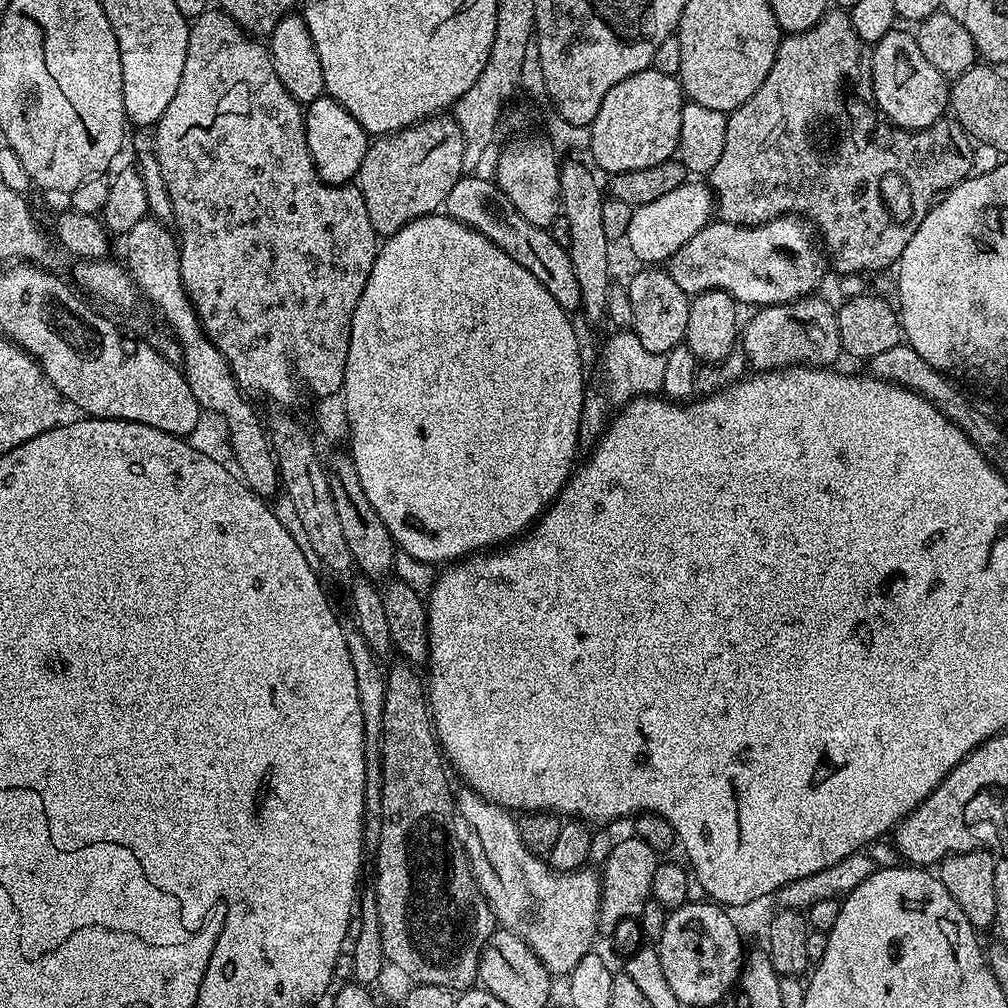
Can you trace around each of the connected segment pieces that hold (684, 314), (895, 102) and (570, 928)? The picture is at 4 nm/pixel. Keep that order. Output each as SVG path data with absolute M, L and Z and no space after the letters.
M644 266L641 269L641 272L626 284L630 306L634 309L634 322L631 331L635 332L638 340L646 346L647 350L667 354L672 348L685 343L687 318L690 317L690 296L689 293L682 290L682 286L678 286L678 282L674 282L670 278L670 274L663 267Z
M911 31L887 32L871 49L872 98L877 108L895 127L905 130L928 128L945 115L950 104L950 88L946 78L930 62L918 46Z
M467 786L461 787L461 789L462 789L461 792L459 789L459 791L455 793L454 803L458 809L458 816L459 816L459 819L462 821L463 827L464 827L464 824L466 827L468 827L468 833L466 834L463 833L463 836L462 836L462 843L464 845L464 853L468 855L468 861L470 862L470 866L472 867L472 872L476 876L476 881L478 882L478 886L482 890L482 894L484 895L486 899L488 899L488 905L491 906L492 908L492 914L497 925L499 925L499 927L503 929L503 931L513 932L514 934L518 934L518 938L522 938L526 942L526 946L530 946L530 950L534 950L534 954L538 954L538 958L541 960L541 962L545 964L545 966L548 968L548 971L552 973L553 977L556 977L556 978L567 977L568 973L572 971L572 968L574 966L578 966L578 962L585 956L585 954L587 952L593 951L593 948L595 945L592 943L594 943L596 940L596 932L598 933L598 925L600 922L600 877L599 875L597 875L595 871L592 873L590 870L591 867L588 867L588 866L577 868L576 871L569 872L569 873L562 872L553 868L551 863L549 863L547 859L541 858L539 856L535 856L535 854L533 854L532 851L530 851L530 849L526 846L526 842L522 842L522 834L520 833L520 826L519 826L517 817L513 815L513 813L509 811L509 809L501 808L499 804L492 804L486 798L482 798L479 794L477 794L477 792L473 792L472 789Z

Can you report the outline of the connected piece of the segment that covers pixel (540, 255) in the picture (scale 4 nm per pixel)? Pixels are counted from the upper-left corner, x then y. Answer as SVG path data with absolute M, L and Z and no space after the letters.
M465 174L458 182L454 182L454 190L446 198L443 211L453 216L459 224L466 224L475 232L481 232L494 246L501 248L507 256L514 258L518 266L526 266L546 290L550 290L550 298L558 302L564 311L572 314L580 308L582 290L578 286L578 278L574 278L574 266L568 257L568 249L559 244L547 228L534 226L534 222L526 222L518 210L506 198L506 194L491 179L483 180L480 174Z

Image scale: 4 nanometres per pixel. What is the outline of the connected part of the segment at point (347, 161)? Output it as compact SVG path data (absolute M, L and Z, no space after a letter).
M325 94L304 108L306 146L312 155L316 172L325 184L342 185L355 181L360 175L362 158L370 143L369 133L361 124L331 96Z

